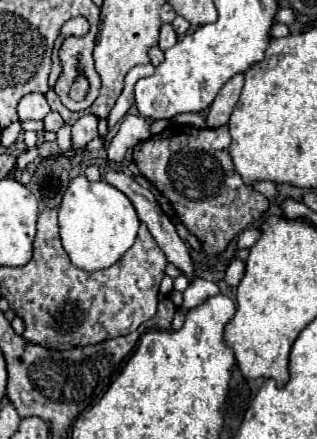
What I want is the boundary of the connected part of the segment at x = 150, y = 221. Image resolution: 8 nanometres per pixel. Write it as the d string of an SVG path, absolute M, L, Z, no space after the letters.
M106 172L104 180L128 196L132 206L136 208L138 218L148 226L156 244L166 252L168 262L178 266L192 280L194 270L192 270L192 258L190 258L188 246L178 236L170 218L162 212L162 208L154 200L152 192L142 188L138 182L134 182L132 176L128 176L124 172Z

